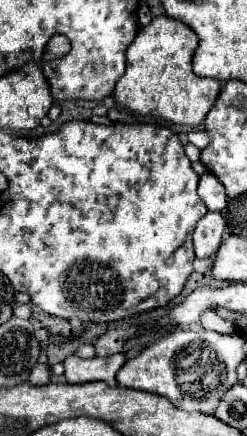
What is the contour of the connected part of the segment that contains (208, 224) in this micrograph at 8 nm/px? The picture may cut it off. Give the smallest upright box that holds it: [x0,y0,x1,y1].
[193,212,227,258]

